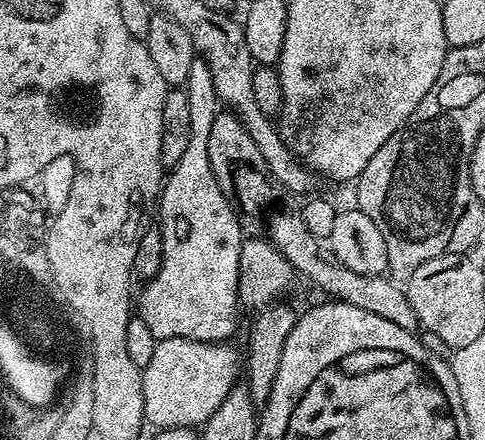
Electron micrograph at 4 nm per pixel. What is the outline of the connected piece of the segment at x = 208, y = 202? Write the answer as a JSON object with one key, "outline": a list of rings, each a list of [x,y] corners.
{"outline":[[[195,57],[189,70],[184,90],[188,97],[188,110],[192,125],[188,146],[180,161],[169,168],[160,192],[160,202],[156,215],[160,220],[164,241],[164,261],[160,273],[145,284],[142,296],[136,299],[137,318],[152,329],[158,340],[180,337],[199,339],[205,343],[229,340],[230,334],[238,327],[238,274],[240,273],[240,249],[244,242],[244,232],[238,224],[238,214],[233,205],[224,197],[220,185],[216,185],[216,173],[212,173],[212,161],[208,161],[208,133],[212,131],[212,121],[220,113],[220,100],[212,85],[212,72],[202,59]]]}

